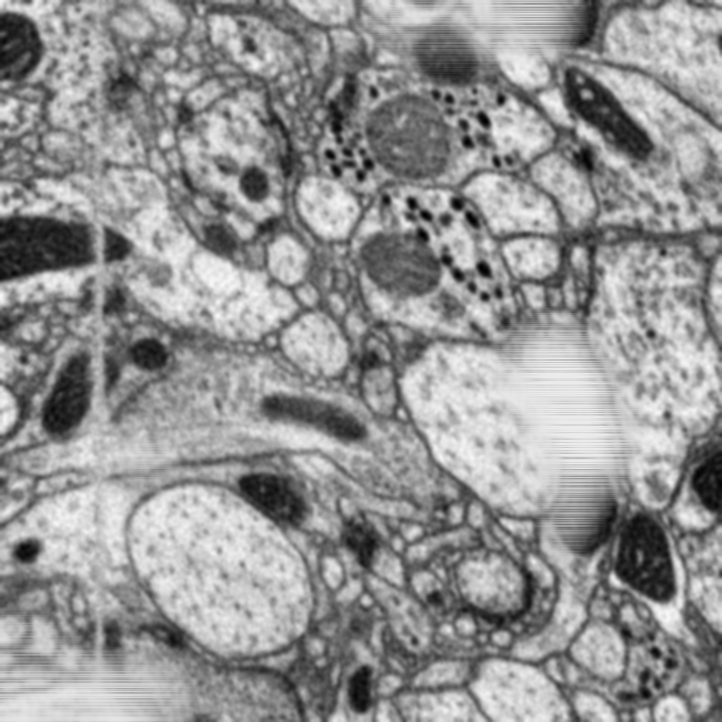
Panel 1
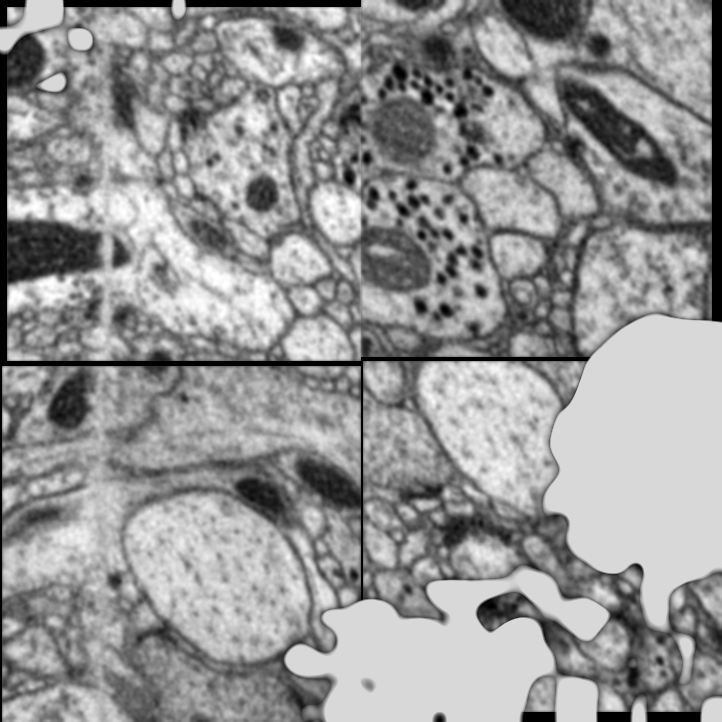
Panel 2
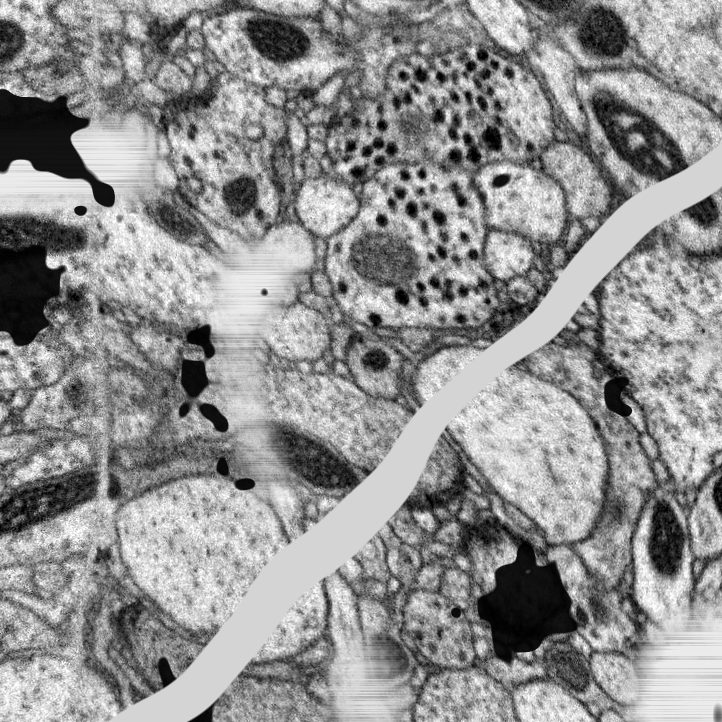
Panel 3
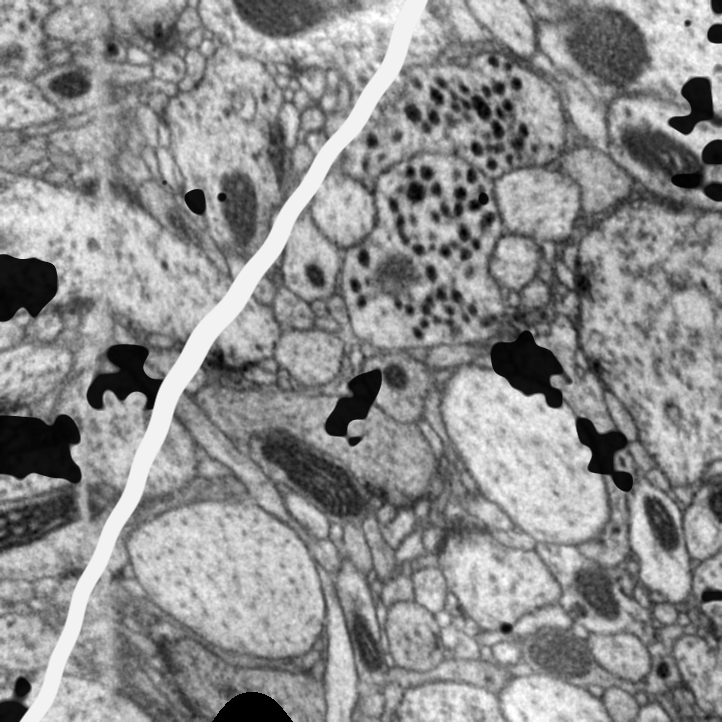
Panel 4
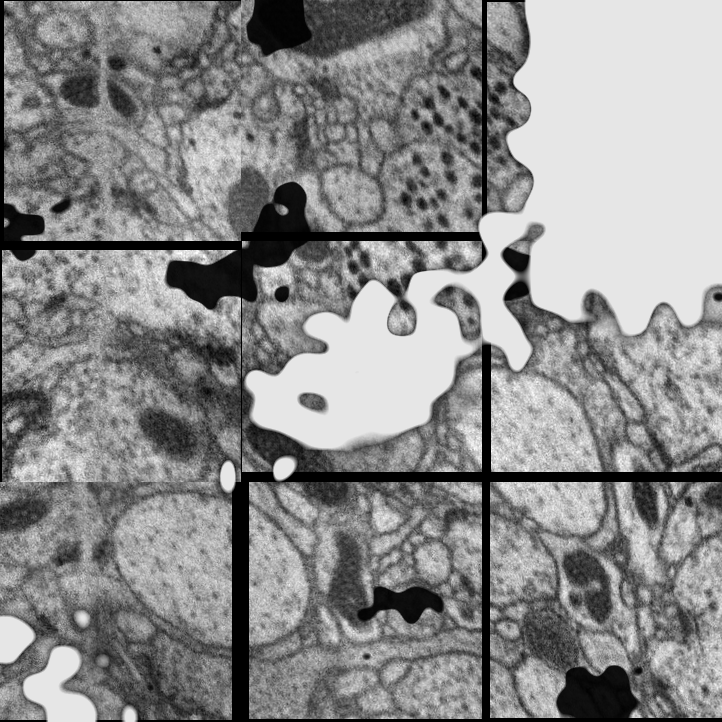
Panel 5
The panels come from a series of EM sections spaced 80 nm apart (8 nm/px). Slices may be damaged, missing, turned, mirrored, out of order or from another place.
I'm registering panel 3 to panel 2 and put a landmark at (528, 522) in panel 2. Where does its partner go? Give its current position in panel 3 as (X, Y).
(552, 537)

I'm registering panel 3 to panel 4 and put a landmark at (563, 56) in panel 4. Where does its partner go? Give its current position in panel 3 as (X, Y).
(546, 41)

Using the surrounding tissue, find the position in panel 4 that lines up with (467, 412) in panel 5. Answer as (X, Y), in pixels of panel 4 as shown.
(474, 422)

